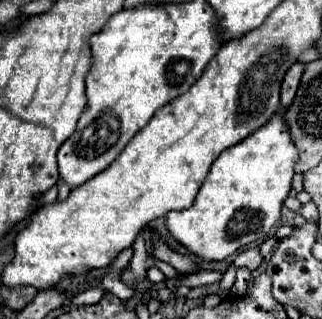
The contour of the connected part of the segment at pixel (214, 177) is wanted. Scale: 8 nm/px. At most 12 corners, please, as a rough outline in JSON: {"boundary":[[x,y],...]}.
{"boundary":[[283,113],[215,159],[171,235],[207,261],[261,241],[299,149]]}

